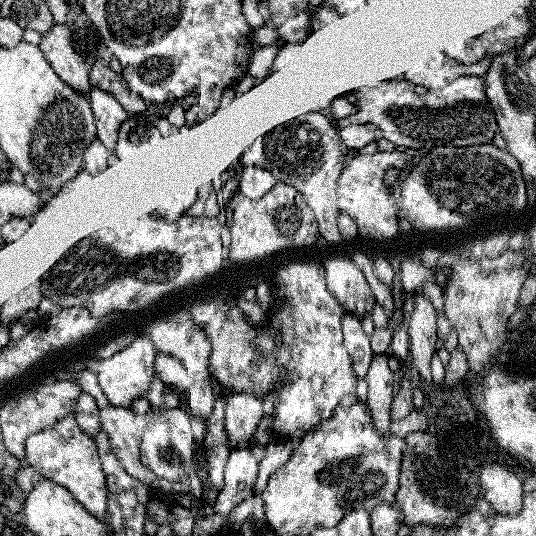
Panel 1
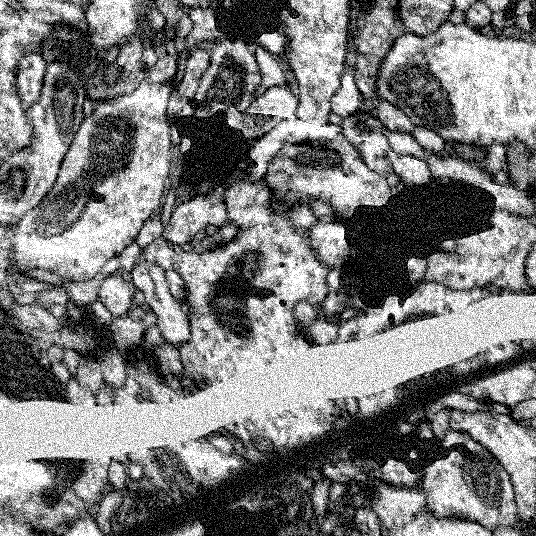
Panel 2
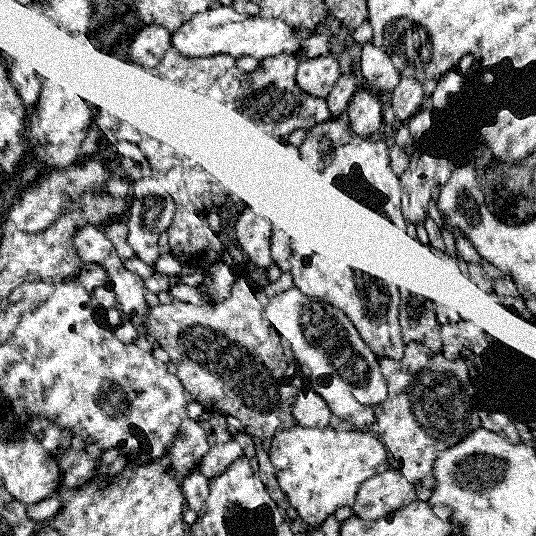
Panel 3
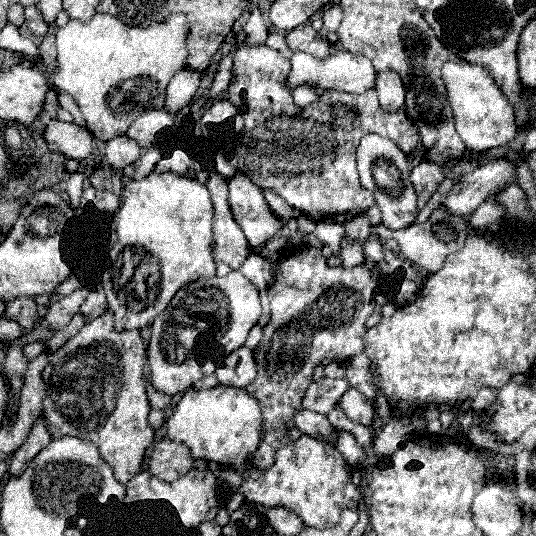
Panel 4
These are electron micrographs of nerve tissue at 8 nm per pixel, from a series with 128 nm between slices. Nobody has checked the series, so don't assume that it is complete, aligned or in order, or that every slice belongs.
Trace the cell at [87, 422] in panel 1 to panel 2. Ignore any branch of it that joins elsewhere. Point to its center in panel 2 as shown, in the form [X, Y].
[440, 424]

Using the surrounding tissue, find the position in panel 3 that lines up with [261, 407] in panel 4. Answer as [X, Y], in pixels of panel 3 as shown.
[282, 444]

